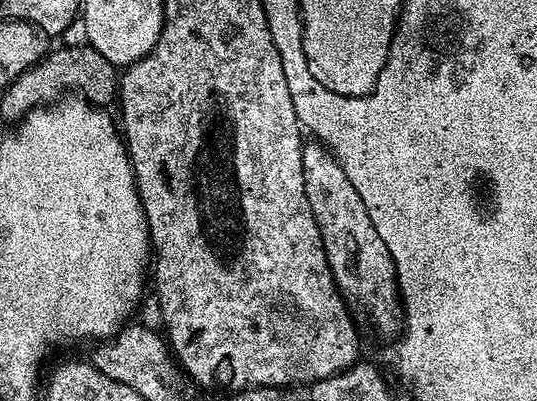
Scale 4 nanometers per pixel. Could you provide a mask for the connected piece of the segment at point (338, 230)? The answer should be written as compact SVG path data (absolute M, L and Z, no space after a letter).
M306 142L301 152L307 205L311 205L337 290L346 304L357 302L358 309L369 318L370 325L379 334L396 336L403 327L403 308L401 290L397 288L395 261L387 245L383 245L383 237L375 233L375 225L371 225L371 217L367 217L363 197L359 197L347 173L343 173L343 165L339 165L324 143Z

